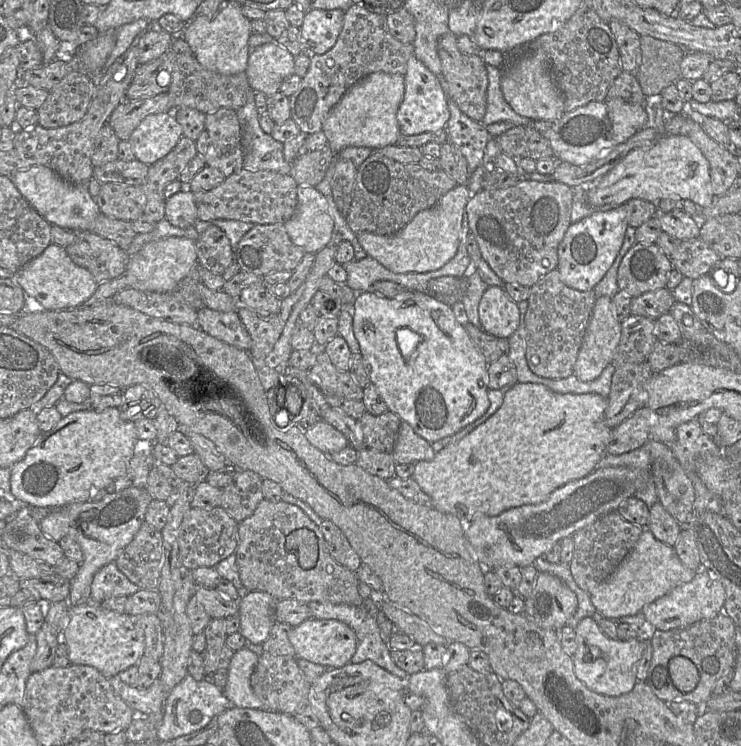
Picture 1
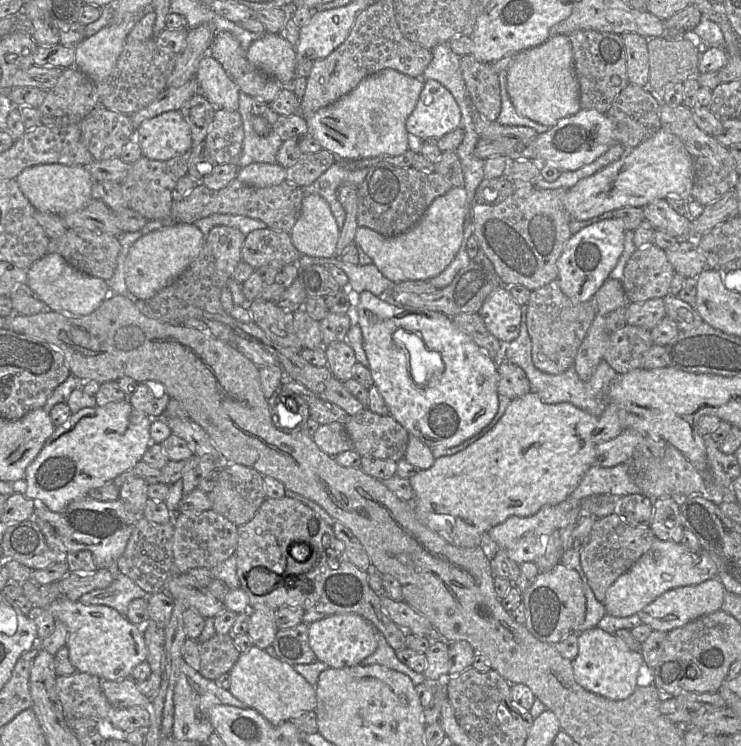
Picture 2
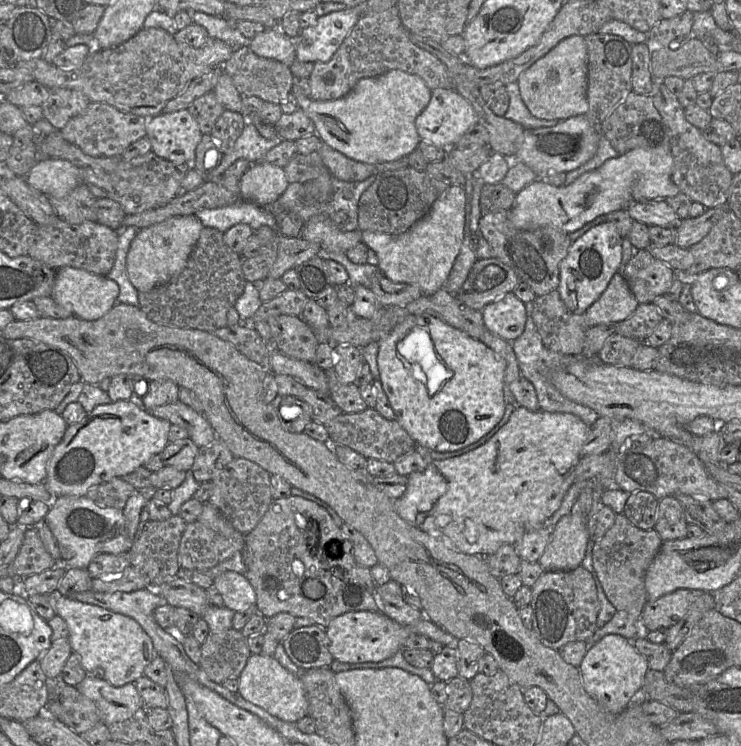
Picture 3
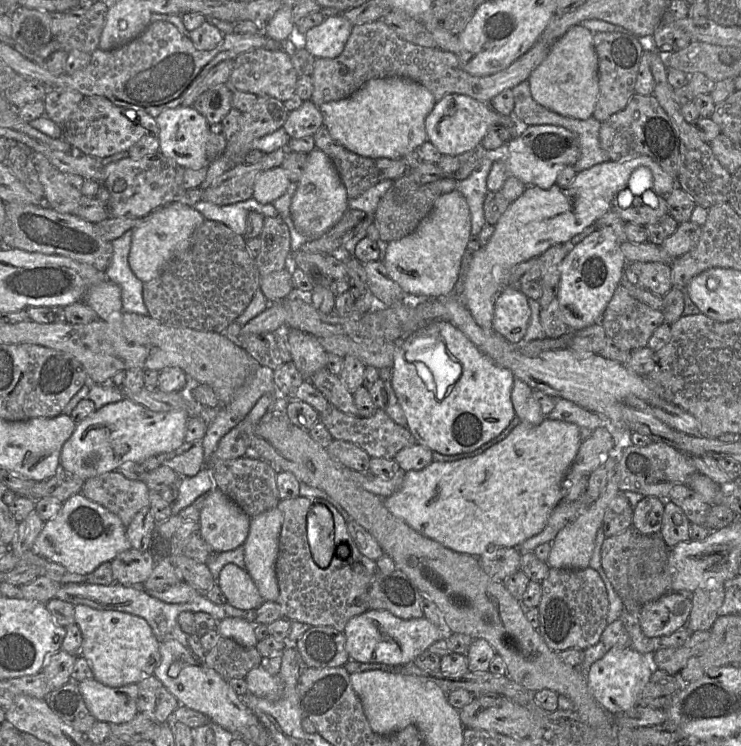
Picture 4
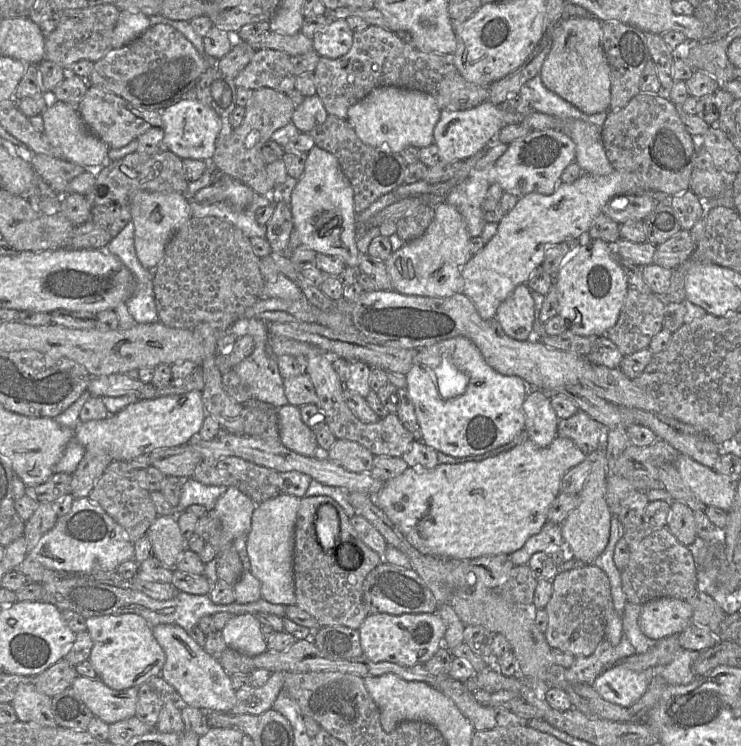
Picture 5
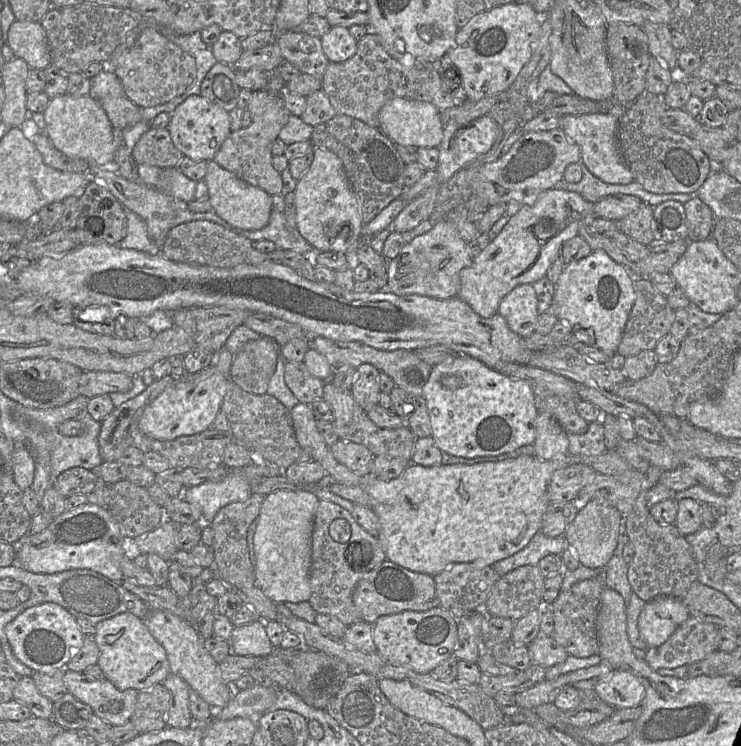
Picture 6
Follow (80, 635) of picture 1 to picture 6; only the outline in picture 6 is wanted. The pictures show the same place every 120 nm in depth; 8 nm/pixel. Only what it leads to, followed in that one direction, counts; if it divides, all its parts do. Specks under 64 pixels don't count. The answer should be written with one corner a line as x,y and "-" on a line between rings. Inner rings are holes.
124,612
102,620
95,626
94,638
99,648
97,665
101,667
105,679
119,690
146,690
162,683
170,674
166,651
151,635
144,620

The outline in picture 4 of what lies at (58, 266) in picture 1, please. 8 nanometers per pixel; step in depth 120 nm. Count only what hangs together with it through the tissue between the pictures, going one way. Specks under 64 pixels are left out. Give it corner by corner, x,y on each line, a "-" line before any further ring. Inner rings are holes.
109,279
91,286
83,302
97,313
99,319
109,319
123,311
121,288

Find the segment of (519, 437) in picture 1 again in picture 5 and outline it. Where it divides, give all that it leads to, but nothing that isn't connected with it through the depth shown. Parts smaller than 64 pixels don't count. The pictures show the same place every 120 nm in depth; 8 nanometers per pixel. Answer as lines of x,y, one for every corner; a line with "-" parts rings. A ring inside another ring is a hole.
557,436
549,446
539,447
529,438
523,443
503,452
497,456
479,462
465,462
461,464
438,464
433,469
421,469
408,467
401,475
384,483
378,494
370,494
377,497
377,506
383,510
386,516
401,530
409,543
422,554
439,556
452,559
475,559
483,556
495,556
499,554
510,555
519,550
533,535
539,533
548,521
548,510
552,502
560,493
560,483
564,474
581,463
586,455
569,438

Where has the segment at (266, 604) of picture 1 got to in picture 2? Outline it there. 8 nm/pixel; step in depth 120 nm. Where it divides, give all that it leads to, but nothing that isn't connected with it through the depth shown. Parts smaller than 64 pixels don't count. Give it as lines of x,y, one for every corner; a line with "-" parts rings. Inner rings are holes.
256,605
255,609
248,609
250,615
247,635
252,639
254,646
266,649
271,646
277,631
275,622
275,610
264,606

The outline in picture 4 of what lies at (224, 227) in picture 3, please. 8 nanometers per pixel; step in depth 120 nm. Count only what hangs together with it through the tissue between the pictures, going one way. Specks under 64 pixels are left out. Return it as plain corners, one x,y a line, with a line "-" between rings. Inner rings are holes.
253,197
228,205
216,205
200,200
192,207
199,211
206,220
221,222
242,236
245,232
247,216
251,211
258,212
264,217
279,216
273,204
261,204

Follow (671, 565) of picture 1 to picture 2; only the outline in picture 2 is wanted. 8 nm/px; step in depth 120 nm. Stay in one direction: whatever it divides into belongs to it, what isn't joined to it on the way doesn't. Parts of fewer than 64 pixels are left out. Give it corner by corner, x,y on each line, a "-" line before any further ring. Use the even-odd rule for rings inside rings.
656,537
650,549
608,588
603,605
608,615
629,617
638,614
656,598
673,588
697,585
717,578
717,574
717,566
706,550
694,552
680,542
662,541

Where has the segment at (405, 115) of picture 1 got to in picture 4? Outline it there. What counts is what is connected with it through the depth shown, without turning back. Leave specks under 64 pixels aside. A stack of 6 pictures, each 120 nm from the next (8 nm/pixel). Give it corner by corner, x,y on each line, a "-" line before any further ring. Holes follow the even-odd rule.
461,94
445,95
436,102
425,120
428,141
433,143
442,155
459,155
476,149
481,145
485,134
492,125
513,126
515,135
518,134
521,126
512,115
500,114
489,103

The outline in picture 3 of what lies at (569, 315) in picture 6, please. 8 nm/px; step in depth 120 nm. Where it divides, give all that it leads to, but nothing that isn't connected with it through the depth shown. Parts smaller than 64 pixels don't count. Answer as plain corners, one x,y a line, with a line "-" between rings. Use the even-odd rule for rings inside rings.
603,222
576,239
560,262
558,292
566,308
573,314
584,314
601,296
611,278
619,271
622,259
622,240
616,226

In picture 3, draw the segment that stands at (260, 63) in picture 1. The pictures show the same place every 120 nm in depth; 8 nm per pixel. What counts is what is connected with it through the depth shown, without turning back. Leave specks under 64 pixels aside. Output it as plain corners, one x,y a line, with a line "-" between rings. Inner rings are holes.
266,28
249,42
250,49
258,56
277,60
290,66
296,58
295,46
281,29

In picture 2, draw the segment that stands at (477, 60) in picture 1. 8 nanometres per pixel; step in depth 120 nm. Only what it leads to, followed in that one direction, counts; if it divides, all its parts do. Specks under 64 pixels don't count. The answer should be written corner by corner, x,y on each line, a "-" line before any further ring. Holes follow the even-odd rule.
473,55
460,58
460,69
473,107
487,120
496,121
501,111
498,74
490,64
477,61

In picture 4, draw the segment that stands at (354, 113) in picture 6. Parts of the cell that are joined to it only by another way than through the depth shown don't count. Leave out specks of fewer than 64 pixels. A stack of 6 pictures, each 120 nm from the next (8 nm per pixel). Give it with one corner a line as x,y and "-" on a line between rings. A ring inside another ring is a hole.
377,20
354,26
343,52
338,57
333,59
317,58
315,60
312,73
313,93
309,100
313,101
319,107
323,103
338,101
351,96
371,79
396,76
409,78
424,85
434,95
436,101
441,100
447,94
461,94
470,96
481,102
489,103
493,97
503,90
512,89
519,83
527,80
531,72
545,59
551,46
540,40
541,36
526,53
506,69
488,76
474,76
461,68
459,57
456,53
444,51
438,47
428,48
410,43
400,38
383,21

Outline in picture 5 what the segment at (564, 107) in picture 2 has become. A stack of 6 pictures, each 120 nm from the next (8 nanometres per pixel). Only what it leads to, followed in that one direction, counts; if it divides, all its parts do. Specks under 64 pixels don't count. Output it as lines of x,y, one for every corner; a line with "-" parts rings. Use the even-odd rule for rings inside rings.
595,16
561,20
539,75
544,86
586,114
609,110
610,67
602,48
602,21

